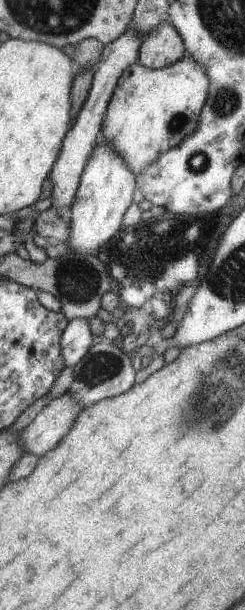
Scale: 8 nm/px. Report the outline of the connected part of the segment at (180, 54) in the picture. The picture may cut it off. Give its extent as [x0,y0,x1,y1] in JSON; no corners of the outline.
[137,21,186,69]

